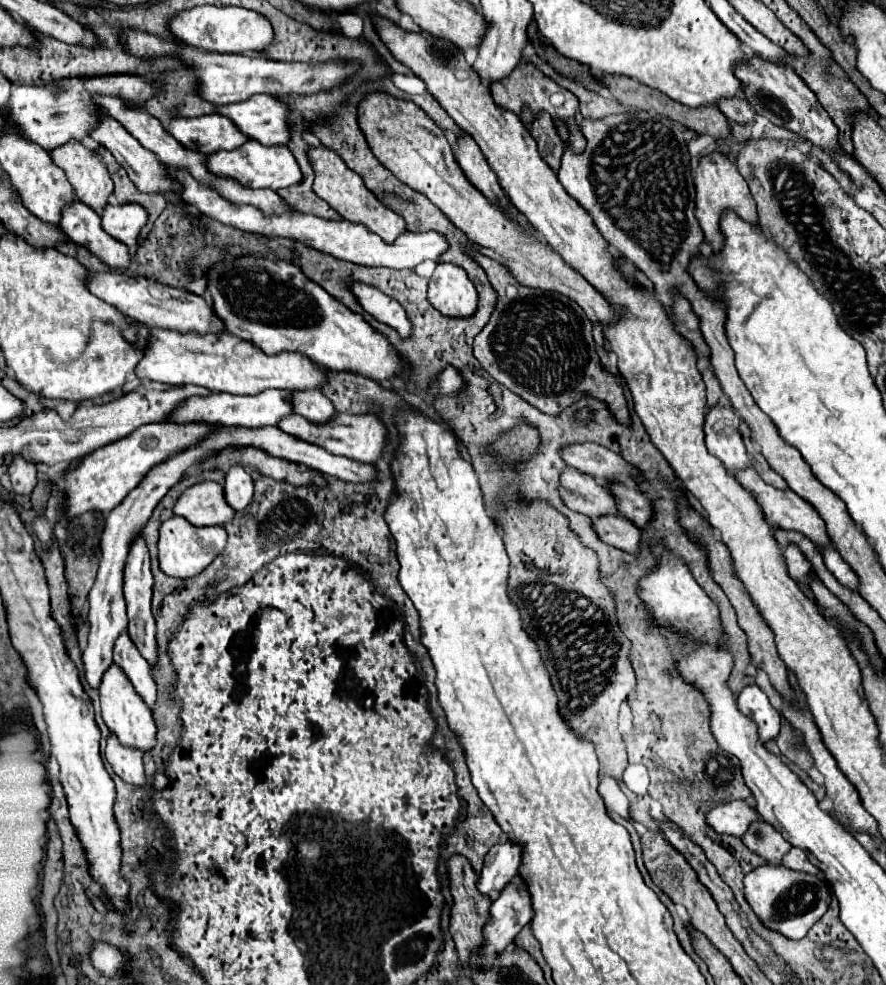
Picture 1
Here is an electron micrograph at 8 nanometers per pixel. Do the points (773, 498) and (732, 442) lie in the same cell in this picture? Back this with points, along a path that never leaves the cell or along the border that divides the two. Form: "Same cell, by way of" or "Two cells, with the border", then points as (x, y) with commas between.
Two cells, with the border (732, 472), (738, 471), (738, 468), (752, 467), (757, 470), (757, 473), (759, 473), (765, 483), (777, 489), (788, 488)

